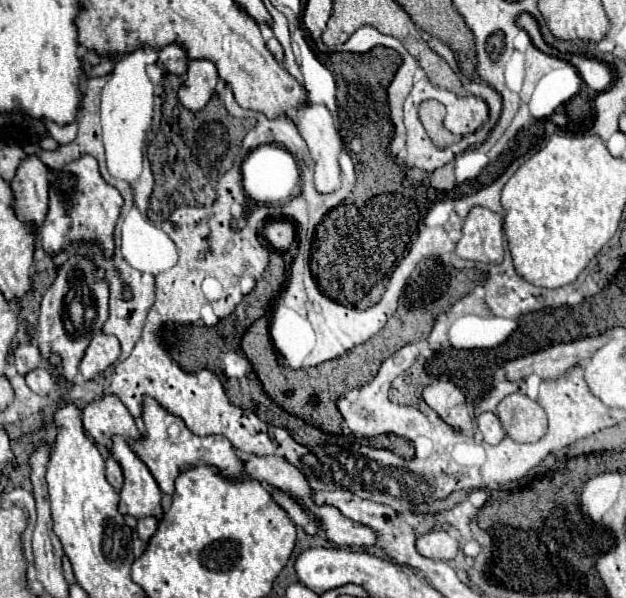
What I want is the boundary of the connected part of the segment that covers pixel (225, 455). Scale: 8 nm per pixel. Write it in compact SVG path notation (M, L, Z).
M143 397L141 419L143 419L147 433L141 435L137 441L133 441L131 449L149 467L149 471L153 473L153 477L163 493L171 495L175 477L183 469L197 467L199 463L215 465L227 477L243 477L243 461L237 457L233 445L223 435L209 435L209 437L193 435L187 429L187 425L181 421L181 417L173 417L173 413L169 413L163 405L157 405L157 401L153 401L153 397Z

